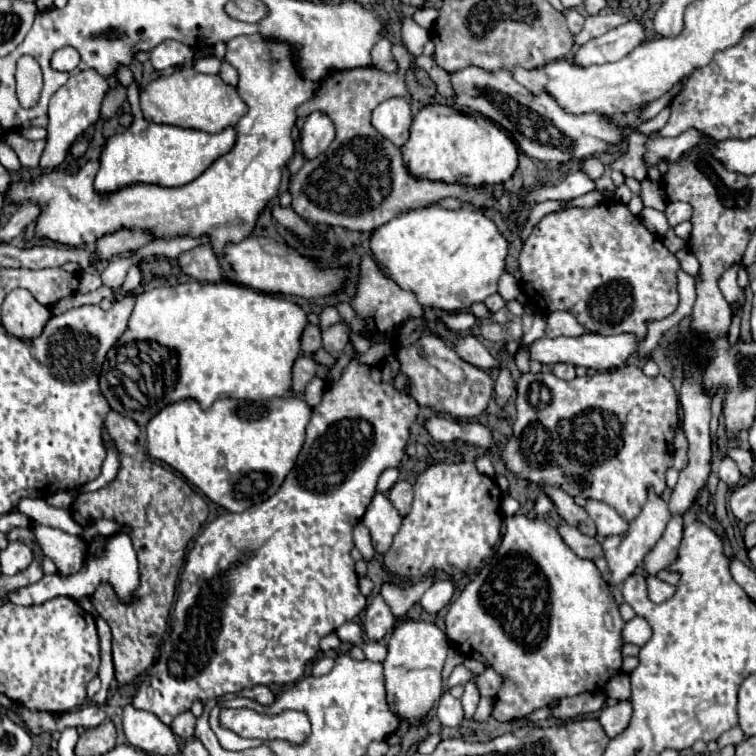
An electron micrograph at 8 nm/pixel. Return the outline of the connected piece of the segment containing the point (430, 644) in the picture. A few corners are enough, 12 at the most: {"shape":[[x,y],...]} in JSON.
{"shape":[[396,626],[384,660],[388,704],[420,726],[442,696],[446,634]]}

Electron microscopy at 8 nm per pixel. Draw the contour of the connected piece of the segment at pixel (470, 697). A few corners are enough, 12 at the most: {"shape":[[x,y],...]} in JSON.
{"shape":[[474,682],[464,686],[464,718],[472,720],[480,700]]}

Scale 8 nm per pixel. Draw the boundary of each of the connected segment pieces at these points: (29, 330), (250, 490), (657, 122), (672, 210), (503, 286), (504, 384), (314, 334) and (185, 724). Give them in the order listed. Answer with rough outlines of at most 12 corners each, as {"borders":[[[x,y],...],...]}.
{"borders":[[[12,290],[2,306],[2,326],[34,340],[50,320],[28,290]],[[296,394],[194,400],[148,454],[228,512],[276,494],[312,408]],[[670,108],[644,122],[638,130],[656,132],[668,122]],[[668,202],[666,218],[670,228],[690,220],[688,202]],[[504,272],[498,282],[498,294],[506,302],[518,298],[518,280]],[[502,368],[494,386],[494,400],[500,408],[508,404],[516,384]],[[308,322],[300,344],[304,356],[322,346],[320,330]],[[190,710],[176,716],[170,728],[184,740],[194,736],[196,716]]]}

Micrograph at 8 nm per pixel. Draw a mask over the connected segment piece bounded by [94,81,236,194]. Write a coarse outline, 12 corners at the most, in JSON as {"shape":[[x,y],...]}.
{"shape":[[144,120],[106,140],[96,192],[146,182],[184,186],[236,144],[218,134]]}

